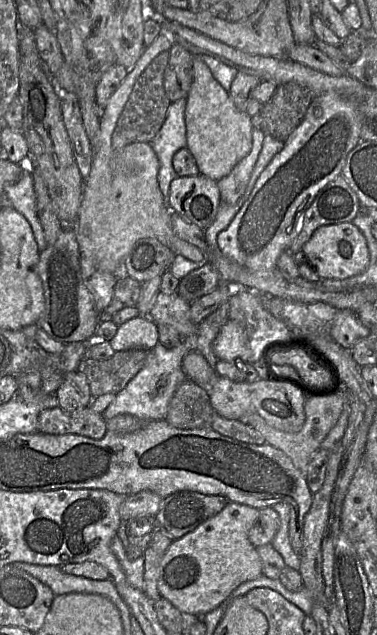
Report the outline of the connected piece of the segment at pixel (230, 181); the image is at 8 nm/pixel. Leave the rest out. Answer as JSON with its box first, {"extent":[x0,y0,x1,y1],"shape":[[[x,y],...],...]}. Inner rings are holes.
{"extent":[217,127,265,206],"shape":[[[253,127],[252,147],[249,153],[239,161],[232,171],[217,181],[222,206],[230,206],[245,194],[253,168],[261,151],[265,134]]]}

